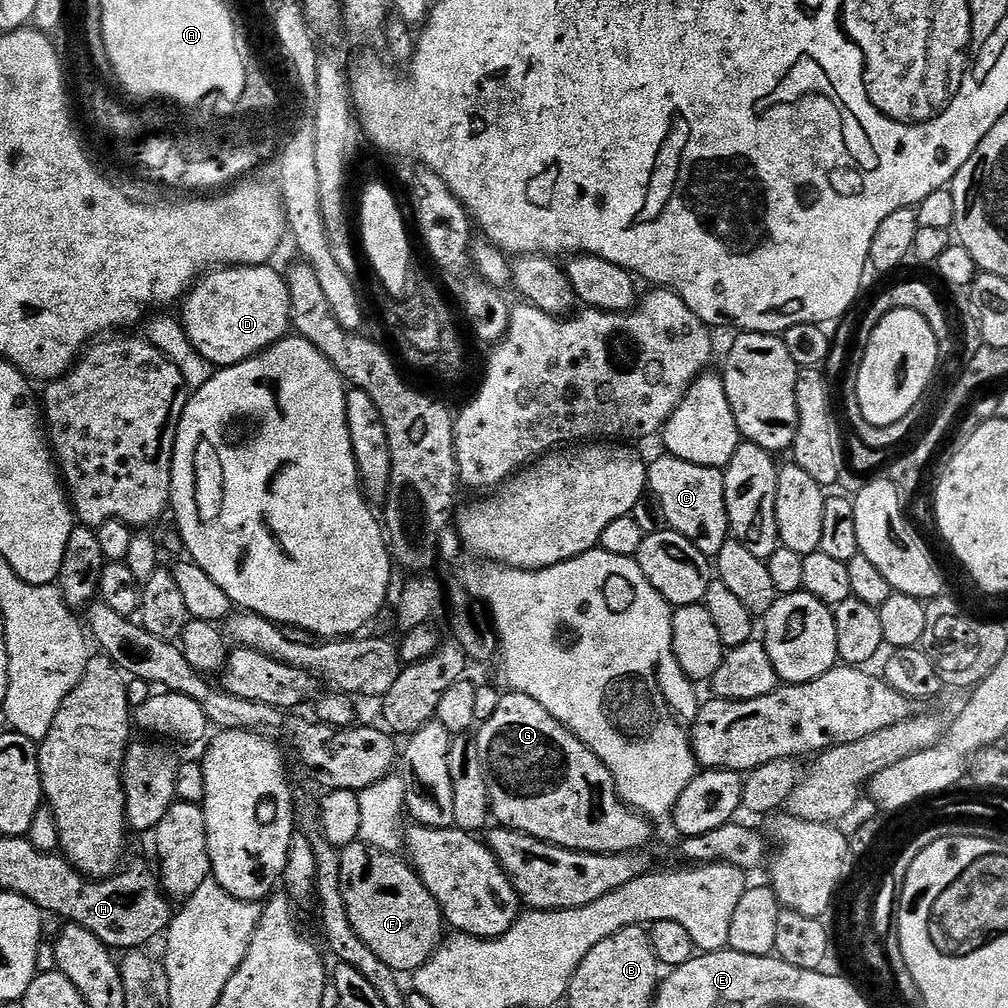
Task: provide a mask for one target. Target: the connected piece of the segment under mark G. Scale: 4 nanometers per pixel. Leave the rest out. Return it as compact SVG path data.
M509 691L501 695L498 702L498 710L494 710L494 718L483 721L479 725L478 731L474 736L476 749L478 750L478 762L482 766L482 778L486 778L486 790L488 791L488 802L490 812L493 817L496 816L501 825L506 828L513 828L515 832L524 832L527 836L533 836L535 840L544 840L547 844L556 844L559 848L568 848L572 852L588 852L598 856L610 856L612 854L622 854L623 852L638 851L647 849L652 843L652 828L647 819L641 816L639 812L628 807L620 799L616 792L616 784L612 780L610 770L591 750L569 728L563 728L559 722L548 711L546 706L538 706L534 698L530 698L521 692Z

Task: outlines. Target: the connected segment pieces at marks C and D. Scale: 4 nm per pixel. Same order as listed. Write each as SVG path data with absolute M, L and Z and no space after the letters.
M661 454L648 464L647 491L658 498L671 531L682 534L703 556L715 558L730 538L724 469L698 466L677 456Z
M268 264L217 267L196 281L194 291L183 301L182 307L182 323L194 350L198 350L198 354L202 354L202 358L206 358L206 362L210 362L217 369L241 364L260 352L265 352L289 335L292 328L290 290L285 273L275 272Z

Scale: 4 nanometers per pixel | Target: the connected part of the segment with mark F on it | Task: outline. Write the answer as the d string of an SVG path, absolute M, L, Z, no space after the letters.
M363 842L347 845L340 852L341 896L358 938L395 973L411 974L441 943L442 917L440 907L415 871L407 863L392 860Z

